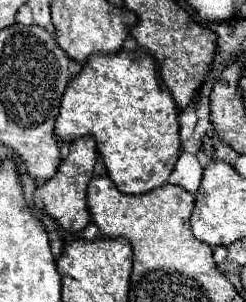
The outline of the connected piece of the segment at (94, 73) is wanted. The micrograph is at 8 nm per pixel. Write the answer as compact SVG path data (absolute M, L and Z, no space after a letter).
M145 49L89 57L67 85L55 133L59 141L93 135L109 177L121 193L129 195L165 185L181 155L177 103L159 79L155 59Z

